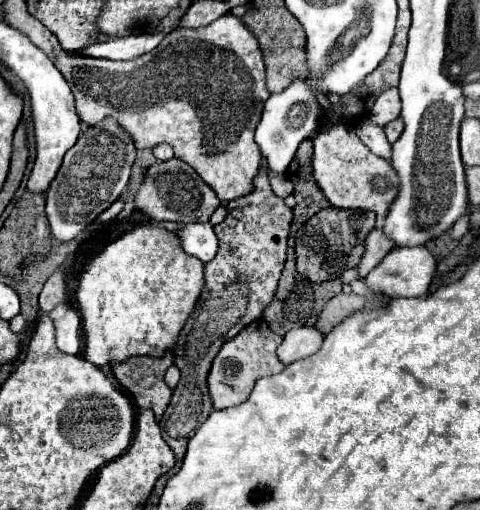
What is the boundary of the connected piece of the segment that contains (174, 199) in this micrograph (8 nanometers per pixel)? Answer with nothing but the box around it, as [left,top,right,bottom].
[135,159,221,223]

